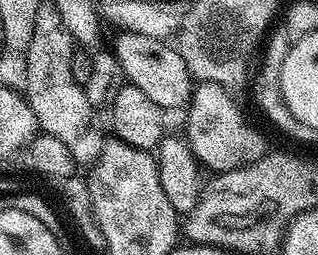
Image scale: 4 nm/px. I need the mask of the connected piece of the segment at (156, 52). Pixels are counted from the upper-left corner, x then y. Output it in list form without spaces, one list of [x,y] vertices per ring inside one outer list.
[[[121,31],[118,36],[111,44],[111,50],[117,56],[126,80],[132,86],[143,89],[143,93],[147,93],[147,97],[151,97],[151,101],[155,101],[155,105],[163,109],[184,108],[192,96],[195,80],[189,74],[187,65],[183,65],[183,57],[178,53],[176,46],[163,39],[143,37],[130,31]]]

